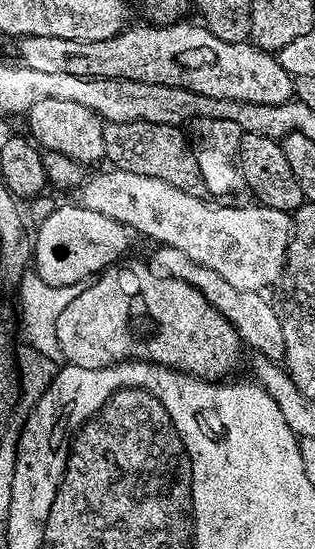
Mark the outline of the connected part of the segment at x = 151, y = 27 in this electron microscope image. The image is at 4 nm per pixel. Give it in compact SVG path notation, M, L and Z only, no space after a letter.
M189 19L175 21L171 25L144 23L135 29L126 28L119 36L103 41L80 41L79 39L55 39L53 35L27 35L16 38L16 60L31 71L43 71L54 75L79 75L80 77L118 77L121 81L142 81L152 85L179 87L207 95L215 99L242 101L256 105L282 105L294 96L293 77L277 61L274 54L258 49L249 41L227 43L205 28L204 24L192 25Z

